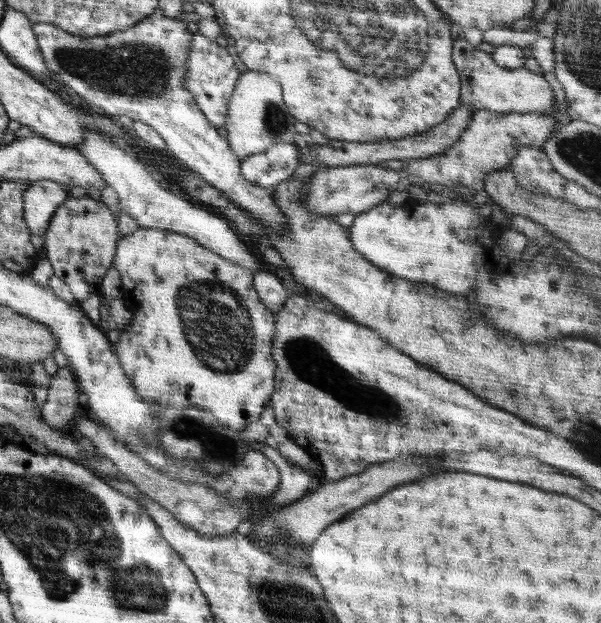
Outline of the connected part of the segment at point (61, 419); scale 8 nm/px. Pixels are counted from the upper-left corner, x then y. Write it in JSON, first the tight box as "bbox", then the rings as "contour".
{"bbox":[41,367,84,430],"contour":[[[68,367],[59,369],[50,378],[47,400],[41,405],[41,416],[44,423],[60,430],[84,409],[78,401],[79,387]]]}

